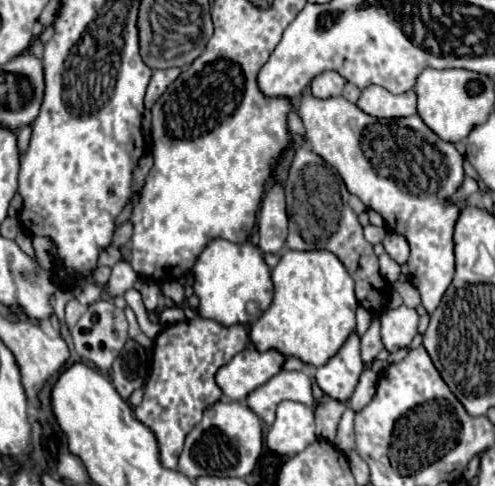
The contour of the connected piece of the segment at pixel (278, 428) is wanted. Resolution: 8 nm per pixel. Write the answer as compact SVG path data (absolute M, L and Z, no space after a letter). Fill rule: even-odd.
M285 400L277 406L275 422L267 434L269 450L279 456L295 456L315 440L313 408Z

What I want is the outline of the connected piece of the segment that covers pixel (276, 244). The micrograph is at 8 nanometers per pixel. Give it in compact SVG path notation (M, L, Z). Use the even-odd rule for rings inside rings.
M273 184L259 210L259 248L267 252L281 252L287 238L287 212L285 212L285 192L281 184Z

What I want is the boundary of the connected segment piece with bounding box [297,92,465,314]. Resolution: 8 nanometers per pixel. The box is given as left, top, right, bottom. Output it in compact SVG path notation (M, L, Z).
M309 92L303 94L297 112L305 124L305 140L311 144L311 150L341 174L351 194L359 196L369 210L381 214L389 232L395 232L407 240L411 248L411 256L407 260L409 280L421 292L423 308L431 314L441 302L455 274L453 228L461 214L461 206L449 202L449 198L453 196L453 184L455 190L459 190L463 184L463 156L451 142L441 140L431 128L427 128L419 114L397 118L397 122L379 120L365 114L359 106L345 100L343 96L331 100L315 100Z

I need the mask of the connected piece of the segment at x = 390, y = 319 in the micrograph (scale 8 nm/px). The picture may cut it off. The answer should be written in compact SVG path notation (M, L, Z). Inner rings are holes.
M399 306L393 310L385 310L381 314L381 336L385 348L389 352L397 352L399 348L409 346L417 334L417 324L419 316L415 308Z

